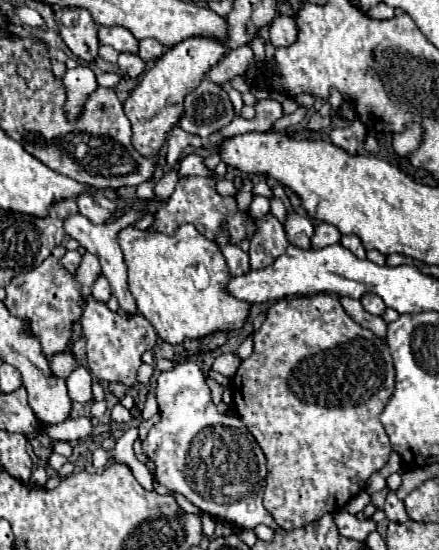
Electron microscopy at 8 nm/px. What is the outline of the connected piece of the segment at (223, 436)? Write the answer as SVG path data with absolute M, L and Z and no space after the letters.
M181 361L171 371L163 371L155 381L155 397L159 405L161 419L151 427L149 435L143 439L141 447L149 455L149 459L157 465L157 481L165 485L173 493L185 495L201 513L211 515L213 519L221 519L233 523L241 529L253 529L263 523L271 529L277 529L275 519L263 507L263 491L265 491L265 455L257 445L255 437L243 427L243 421L233 415L221 415L211 401L211 391L205 383L205 373L193 361Z

